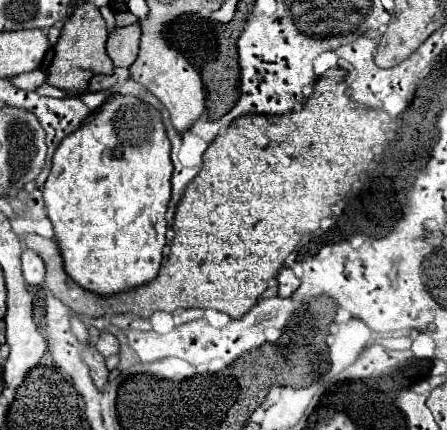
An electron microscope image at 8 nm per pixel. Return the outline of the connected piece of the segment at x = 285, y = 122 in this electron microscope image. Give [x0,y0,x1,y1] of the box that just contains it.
[25,67,391,319]

